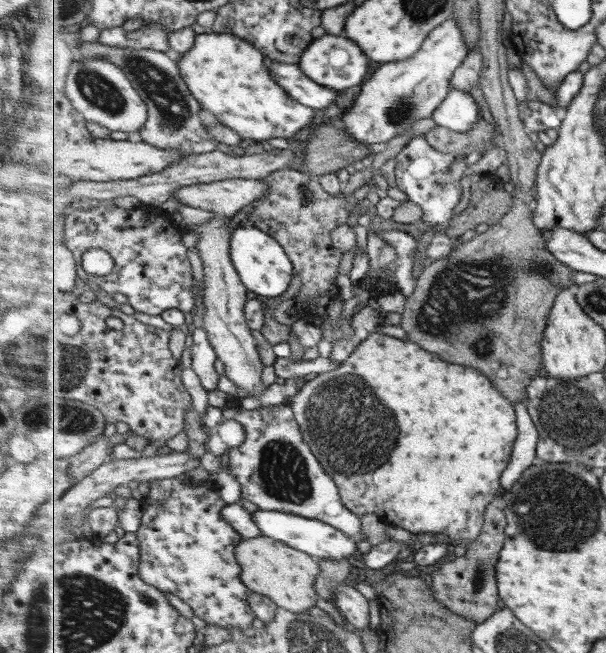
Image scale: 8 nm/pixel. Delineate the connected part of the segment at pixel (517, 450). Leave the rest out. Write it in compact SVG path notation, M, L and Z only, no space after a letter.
M528 401L514 404L513 407L515 408L515 414L517 414L515 422L517 422L519 434L517 434L515 444L513 444L509 466L503 470L503 476L501 476L501 486L507 492L521 476L521 472L537 460L535 450L539 439L537 428L534 426L528 412Z

